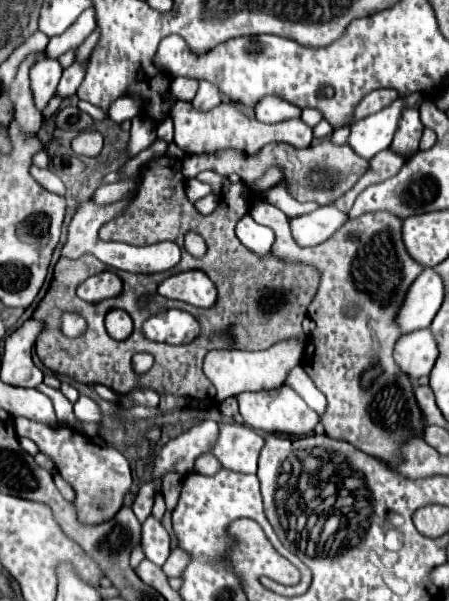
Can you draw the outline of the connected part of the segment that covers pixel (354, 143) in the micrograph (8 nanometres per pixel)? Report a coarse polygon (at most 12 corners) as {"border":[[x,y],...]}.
{"border":[[423,97],[393,101],[351,125],[349,147],[363,159],[387,149],[405,107]]}

